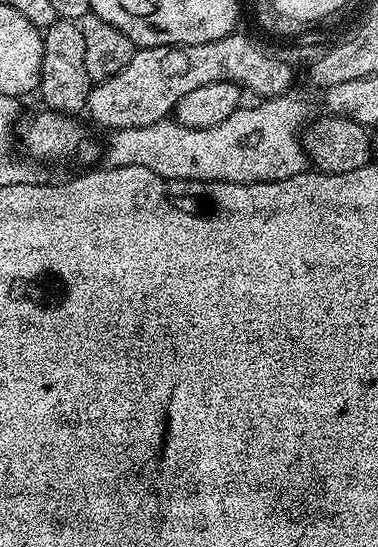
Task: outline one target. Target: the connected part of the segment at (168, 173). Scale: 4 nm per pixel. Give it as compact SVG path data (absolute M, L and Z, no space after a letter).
M293 95L272 96L269 98L259 99L258 104L243 106L236 109L232 114L228 114L228 118L224 118L224 122L218 123L216 126L208 126L207 128L186 128L183 124L179 124L177 119L167 118L156 122L152 126L136 126L135 128L120 128L109 133L110 141L106 144L106 160L104 160L107 168L123 168L124 166L144 166L144 170L152 170L152 174L163 176L166 180L219 180L220 182L228 182L229 184L271 184L277 180L284 178L292 178L296 174L307 171L308 157L304 149L302 149L302 137L300 133L303 131L304 125L307 123L306 108L298 100L293 100Z

